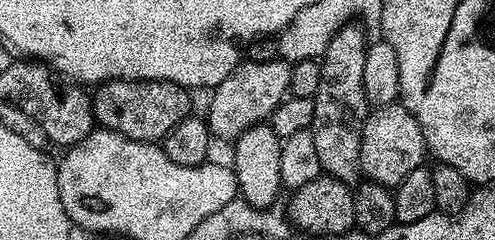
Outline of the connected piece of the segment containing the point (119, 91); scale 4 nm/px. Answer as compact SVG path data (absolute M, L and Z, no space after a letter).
M109 79L101 82L91 96L95 122L105 131L113 131L134 141L156 143L189 118L192 99L189 88L161 79Z

